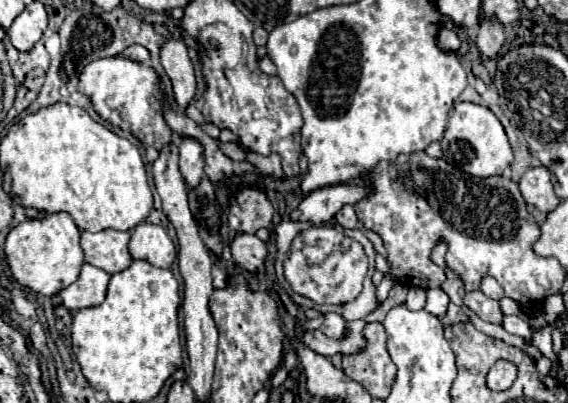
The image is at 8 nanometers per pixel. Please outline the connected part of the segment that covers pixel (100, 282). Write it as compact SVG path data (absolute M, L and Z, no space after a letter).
M85 263L79 279L59 293L63 299L63 305L69 311L79 311L79 309L101 305L105 301L109 279L111 275L107 271Z

